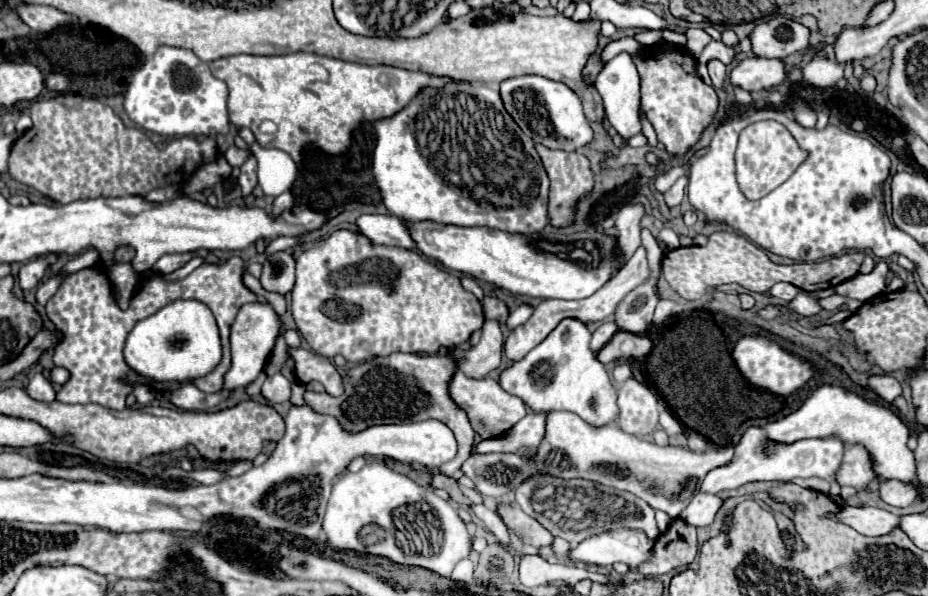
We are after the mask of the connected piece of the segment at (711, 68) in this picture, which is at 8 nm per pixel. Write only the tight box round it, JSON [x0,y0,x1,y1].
[708,60,728,90]

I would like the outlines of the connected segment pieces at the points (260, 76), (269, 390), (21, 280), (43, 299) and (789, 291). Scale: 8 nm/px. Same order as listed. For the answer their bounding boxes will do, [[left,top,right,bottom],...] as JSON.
[[210,52,456,168],[262,372,292,404],[18,254,56,290],[36,276,60,306],[770,282,800,302]]

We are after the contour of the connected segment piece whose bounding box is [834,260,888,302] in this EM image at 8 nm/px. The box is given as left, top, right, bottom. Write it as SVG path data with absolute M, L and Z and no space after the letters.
M881 260L869 274L859 273L858 276L834 286L834 292L860 302L872 300L877 297L875 295L884 292L886 274L888 274L888 266L884 260Z

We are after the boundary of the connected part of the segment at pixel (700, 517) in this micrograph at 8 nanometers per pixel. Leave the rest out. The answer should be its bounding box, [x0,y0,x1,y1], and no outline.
[680,492,724,526]

